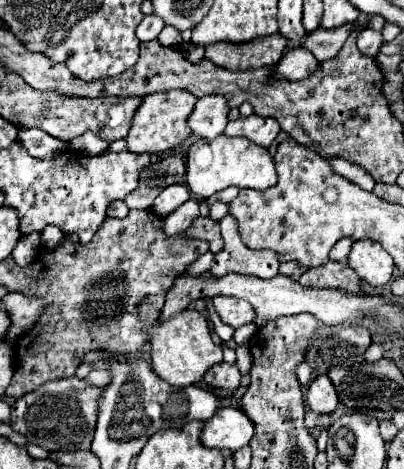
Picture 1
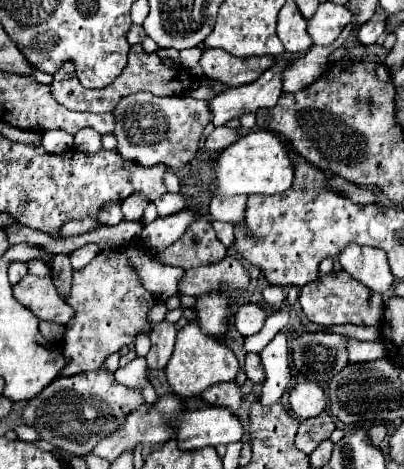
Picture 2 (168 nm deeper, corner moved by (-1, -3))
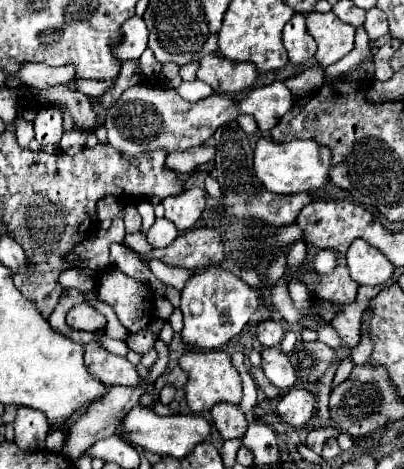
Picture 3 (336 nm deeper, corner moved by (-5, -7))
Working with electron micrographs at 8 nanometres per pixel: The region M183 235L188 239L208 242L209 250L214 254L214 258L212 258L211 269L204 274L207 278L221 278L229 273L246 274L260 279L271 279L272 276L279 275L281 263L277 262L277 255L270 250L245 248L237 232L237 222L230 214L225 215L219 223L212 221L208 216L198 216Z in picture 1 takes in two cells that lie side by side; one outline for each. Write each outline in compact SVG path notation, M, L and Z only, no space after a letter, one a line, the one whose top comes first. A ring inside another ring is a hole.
M230 214L225 215L219 224L224 247L214 254L211 269L204 274L207 278L221 278L229 273L246 274L260 279L271 279L279 275L281 263L277 262L277 255L270 250L245 248L237 232L237 222Z
M198 216L183 235L188 239L208 242L212 254L222 251L224 247L220 224L212 221L208 216Z

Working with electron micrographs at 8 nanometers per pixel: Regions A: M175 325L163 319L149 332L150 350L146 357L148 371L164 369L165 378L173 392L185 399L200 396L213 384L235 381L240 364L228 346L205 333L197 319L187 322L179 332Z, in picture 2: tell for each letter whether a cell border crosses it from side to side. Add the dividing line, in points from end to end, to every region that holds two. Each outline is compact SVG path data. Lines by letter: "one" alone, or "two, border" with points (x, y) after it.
A: two, border (177, 331), (172, 353), (164, 368)

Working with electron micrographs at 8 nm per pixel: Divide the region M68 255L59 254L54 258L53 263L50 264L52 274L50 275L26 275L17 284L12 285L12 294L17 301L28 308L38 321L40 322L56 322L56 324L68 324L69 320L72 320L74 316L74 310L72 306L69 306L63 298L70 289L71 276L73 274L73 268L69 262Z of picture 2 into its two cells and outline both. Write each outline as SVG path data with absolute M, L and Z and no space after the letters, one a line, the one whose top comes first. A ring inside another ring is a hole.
M59 254L54 258L53 263L50 264L55 287L57 287L57 292L62 298L68 293L72 280L73 268L69 260L68 255Z
M53 274L26 275L12 285L12 294L40 322L49 321L64 325L74 316L72 306L57 292Z

